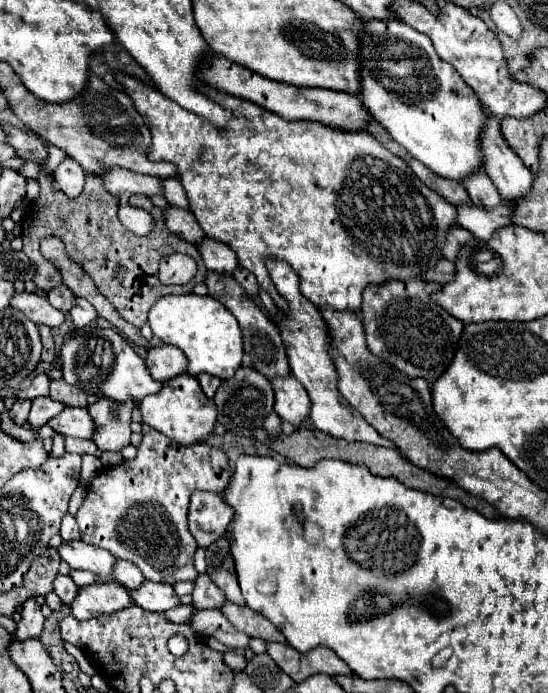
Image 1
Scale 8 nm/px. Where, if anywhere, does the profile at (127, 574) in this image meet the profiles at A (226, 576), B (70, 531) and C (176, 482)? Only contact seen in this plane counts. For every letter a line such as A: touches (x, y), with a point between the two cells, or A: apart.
A: apart
B: apart
C: touches (135, 566)

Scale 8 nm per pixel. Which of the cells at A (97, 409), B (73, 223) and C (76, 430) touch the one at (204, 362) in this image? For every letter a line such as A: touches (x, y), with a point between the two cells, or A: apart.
A: apart
B: touches (164, 296)
C: apart

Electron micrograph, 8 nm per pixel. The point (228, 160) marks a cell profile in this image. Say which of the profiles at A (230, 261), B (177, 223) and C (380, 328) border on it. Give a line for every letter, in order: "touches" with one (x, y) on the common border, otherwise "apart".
A: touches (226, 245)
B: touches (199, 223)
C: touches (384, 282)

